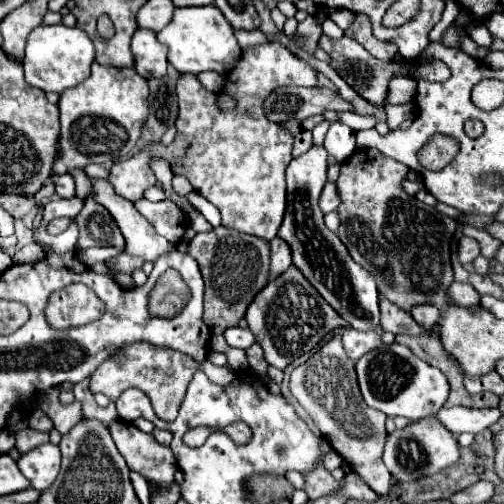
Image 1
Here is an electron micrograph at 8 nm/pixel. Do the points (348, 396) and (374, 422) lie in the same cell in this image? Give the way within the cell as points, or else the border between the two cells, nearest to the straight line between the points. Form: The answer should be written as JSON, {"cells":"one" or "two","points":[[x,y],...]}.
{"cells":"one","points":[[363,410]]}

